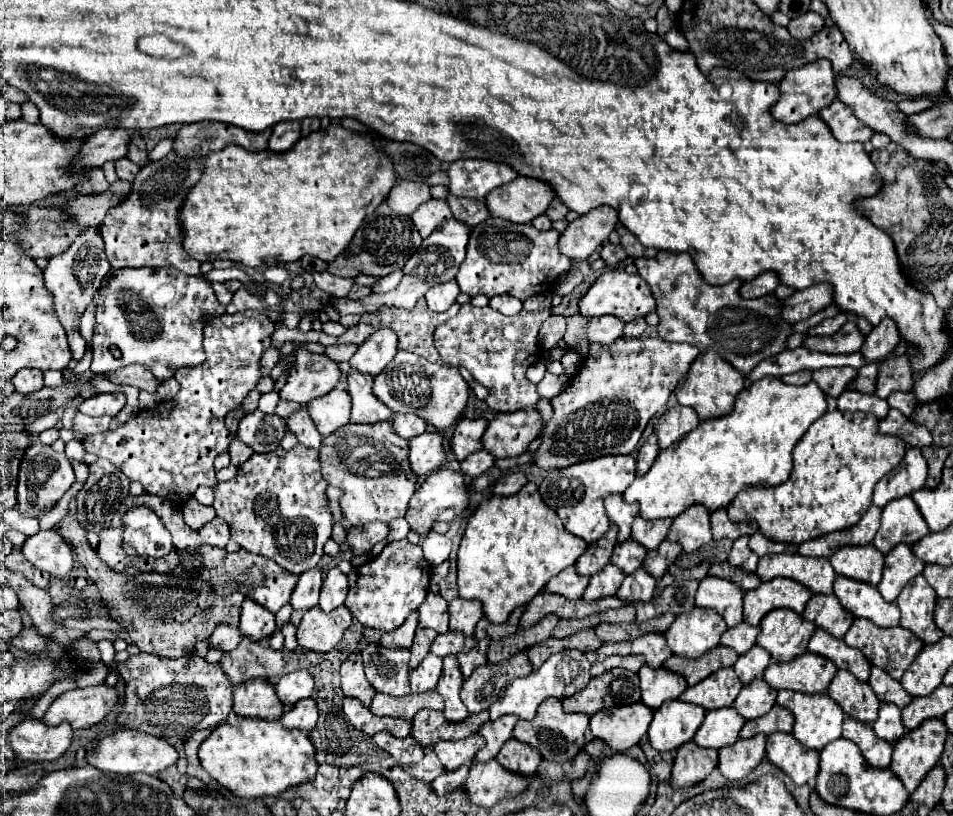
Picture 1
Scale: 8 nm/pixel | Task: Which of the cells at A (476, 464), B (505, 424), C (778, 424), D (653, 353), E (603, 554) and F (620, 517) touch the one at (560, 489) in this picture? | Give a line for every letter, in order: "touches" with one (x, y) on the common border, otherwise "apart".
A: apart
B: apart
C: touches (630, 485)
D: touches (588, 460)
E: touches (602, 537)
F: touches (604, 505)

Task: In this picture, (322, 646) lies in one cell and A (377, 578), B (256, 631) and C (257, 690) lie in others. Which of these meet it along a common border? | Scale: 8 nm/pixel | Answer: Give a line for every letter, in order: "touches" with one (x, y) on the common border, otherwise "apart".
A: touches (350, 612)
B: apart
C: apart

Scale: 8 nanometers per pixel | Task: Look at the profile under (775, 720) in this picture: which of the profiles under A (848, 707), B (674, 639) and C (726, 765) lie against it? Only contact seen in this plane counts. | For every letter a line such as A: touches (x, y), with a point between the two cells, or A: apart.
A: apart
B: apart
C: touches (753, 736)

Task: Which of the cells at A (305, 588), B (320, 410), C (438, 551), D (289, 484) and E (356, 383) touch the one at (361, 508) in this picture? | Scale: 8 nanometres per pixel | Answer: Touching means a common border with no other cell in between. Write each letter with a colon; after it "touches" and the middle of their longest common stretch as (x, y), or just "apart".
A: apart
B: touches (336, 430)
C: apart
D: touches (320, 469)
E: touches (369, 423)

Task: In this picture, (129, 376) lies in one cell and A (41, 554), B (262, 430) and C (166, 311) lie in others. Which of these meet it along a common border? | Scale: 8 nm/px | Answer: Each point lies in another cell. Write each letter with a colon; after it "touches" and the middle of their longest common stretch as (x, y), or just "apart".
A: apart
B: apart
C: touches (133, 364)

